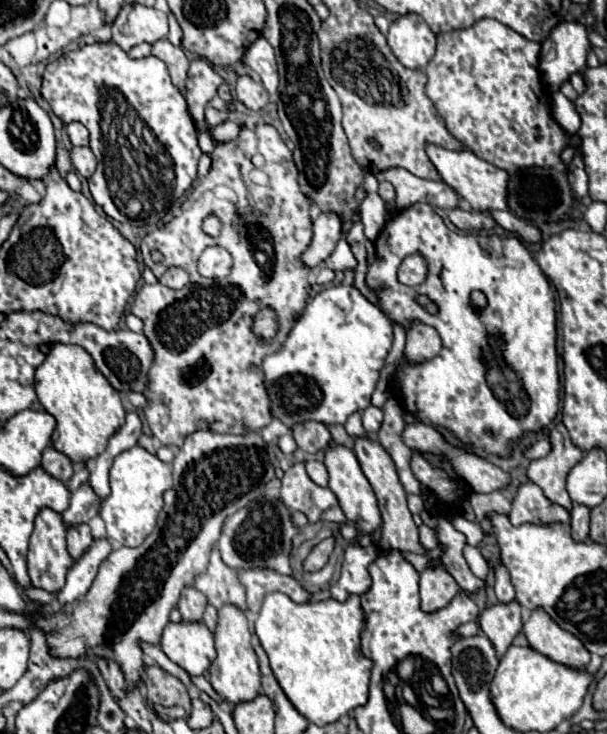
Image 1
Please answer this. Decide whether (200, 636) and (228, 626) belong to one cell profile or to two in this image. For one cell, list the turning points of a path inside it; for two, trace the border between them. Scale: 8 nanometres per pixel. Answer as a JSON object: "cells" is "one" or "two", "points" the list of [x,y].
{"cells":"two","points":[[207,676],[210,672],[211,663],[213,663],[216,657],[216,649],[214,646],[214,634]]}

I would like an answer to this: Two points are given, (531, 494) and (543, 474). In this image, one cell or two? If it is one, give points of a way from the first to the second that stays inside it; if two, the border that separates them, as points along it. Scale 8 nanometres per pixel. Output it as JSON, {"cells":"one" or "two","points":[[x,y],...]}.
{"cells":"two","points":[[530,480],[537,487],[541,488],[541,491],[543,491],[545,497],[551,503],[556,503],[570,512]]}

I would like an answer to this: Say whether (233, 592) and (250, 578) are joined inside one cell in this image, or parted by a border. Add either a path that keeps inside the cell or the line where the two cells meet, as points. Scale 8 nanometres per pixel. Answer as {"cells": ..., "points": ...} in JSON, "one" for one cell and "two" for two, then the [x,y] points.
{"cells":"two","points":[[236,570],[236,576],[239,578],[240,584],[243,585],[243,587],[246,589],[246,602],[248,607],[248,613]]}

